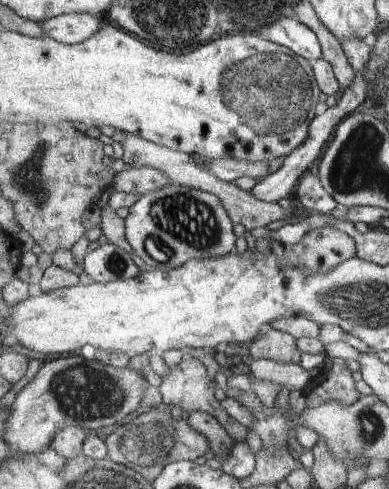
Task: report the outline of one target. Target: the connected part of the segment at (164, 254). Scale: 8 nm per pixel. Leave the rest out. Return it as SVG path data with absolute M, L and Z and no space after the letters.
M176 183L141 196L125 218L132 249L144 266L157 270L175 270L192 260L230 255L236 249L234 225L216 194Z

